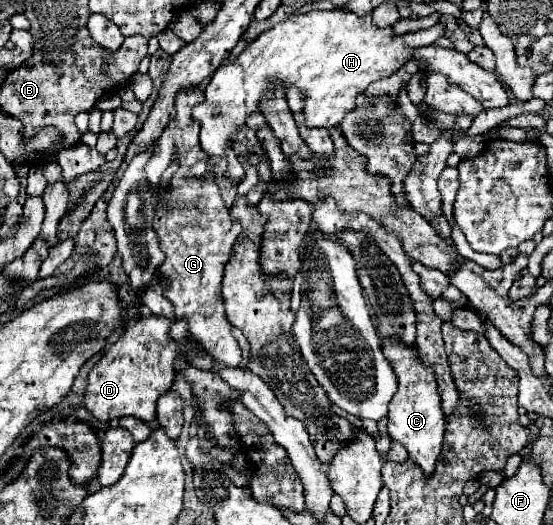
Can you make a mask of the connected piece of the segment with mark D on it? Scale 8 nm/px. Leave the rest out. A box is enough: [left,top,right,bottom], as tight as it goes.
[86,315,178,421]

